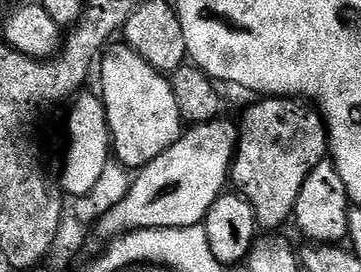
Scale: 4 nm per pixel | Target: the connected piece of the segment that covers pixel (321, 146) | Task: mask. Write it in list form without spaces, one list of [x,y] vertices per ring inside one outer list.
[[[261,98],[258,104],[253,104],[241,116],[239,120],[239,131],[236,136],[237,152],[233,156],[233,166],[231,169],[231,180],[235,185],[236,191],[240,196],[248,202],[251,210],[255,210],[255,218],[258,225],[265,230],[281,230],[285,223],[293,220],[293,211],[295,210],[295,202],[299,202],[299,190],[303,190],[303,182],[307,182],[307,174],[311,174],[311,170],[315,170],[315,166],[319,166],[321,160],[326,159],[329,151],[329,129],[325,126],[325,120],[320,112],[313,107],[312,104],[300,98]]]

